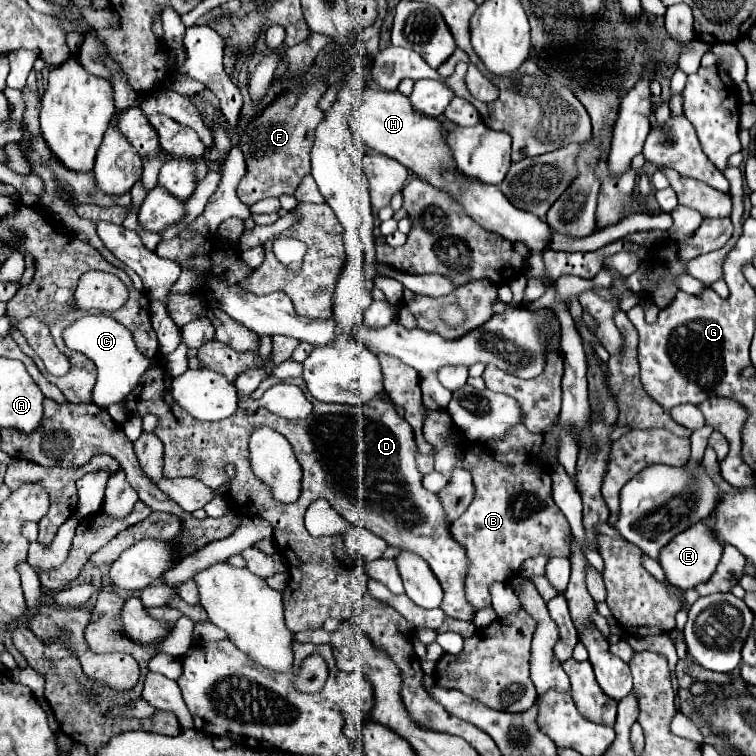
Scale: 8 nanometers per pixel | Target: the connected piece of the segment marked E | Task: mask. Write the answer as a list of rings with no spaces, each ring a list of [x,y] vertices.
[[[696,523],[692,527],[688,527],[686,531],[678,533],[668,545],[664,545],[664,549],[660,551],[660,565],[664,569],[666,581],[674,587],[680,589],[690,589],[698,583],[704,583],[710,579],[710,575],[714,573],[718,561],[722,557],[722,545],[712,537],[710,529],[706,523]]]

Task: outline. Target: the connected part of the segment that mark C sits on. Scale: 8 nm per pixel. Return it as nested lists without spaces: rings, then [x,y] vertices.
[[[86,313],[82,319],[78,319],[74,325],[70,325],[64,331],[64,343],[70,349],[82,351],[86,357],[94,361],[98,369],[98,381],[96,381],[92,395],[98,407],[108,407],[112,403],[122,401],[138,385],[140,377],[152,365],[152,359],[148,359],[136,349],[132,333],[108,315],[88,315]]]

